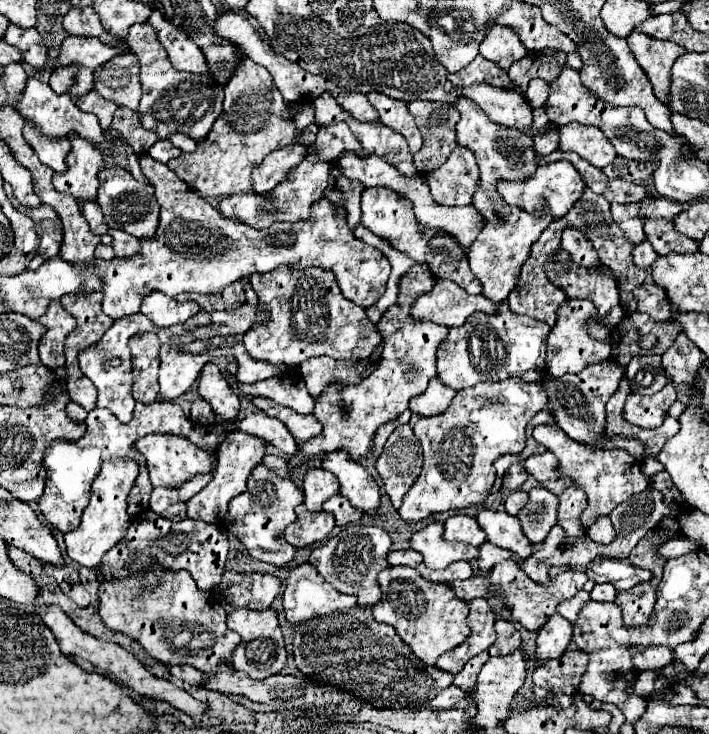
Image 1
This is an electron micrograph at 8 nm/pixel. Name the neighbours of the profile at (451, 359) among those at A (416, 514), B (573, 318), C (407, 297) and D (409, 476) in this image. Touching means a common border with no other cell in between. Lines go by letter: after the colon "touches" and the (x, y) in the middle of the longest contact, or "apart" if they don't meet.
A: touches (499, 381)
B: touches (545, 351)
C: touches (436, 352)
D: apart

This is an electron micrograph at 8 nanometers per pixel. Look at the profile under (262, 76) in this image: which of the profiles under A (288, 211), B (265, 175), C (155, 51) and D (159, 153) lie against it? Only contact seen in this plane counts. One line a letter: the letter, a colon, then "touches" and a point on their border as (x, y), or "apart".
A: touches (229, 195)
B: touches (272, 152)
C: touches (217, 115)
D: touches (173, 157)

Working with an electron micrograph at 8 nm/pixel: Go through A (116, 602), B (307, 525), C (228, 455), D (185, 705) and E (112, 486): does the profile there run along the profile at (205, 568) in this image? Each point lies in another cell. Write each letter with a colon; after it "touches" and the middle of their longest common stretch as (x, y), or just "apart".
A: touches (165, 568)
B: apart
C: touches (203, 521)
D: apart
E: touches (117, 543)

